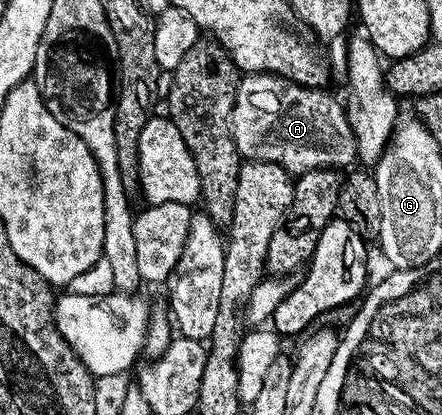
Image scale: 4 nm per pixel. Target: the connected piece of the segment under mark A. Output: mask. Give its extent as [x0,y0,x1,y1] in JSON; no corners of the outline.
[230,73,357,173]

